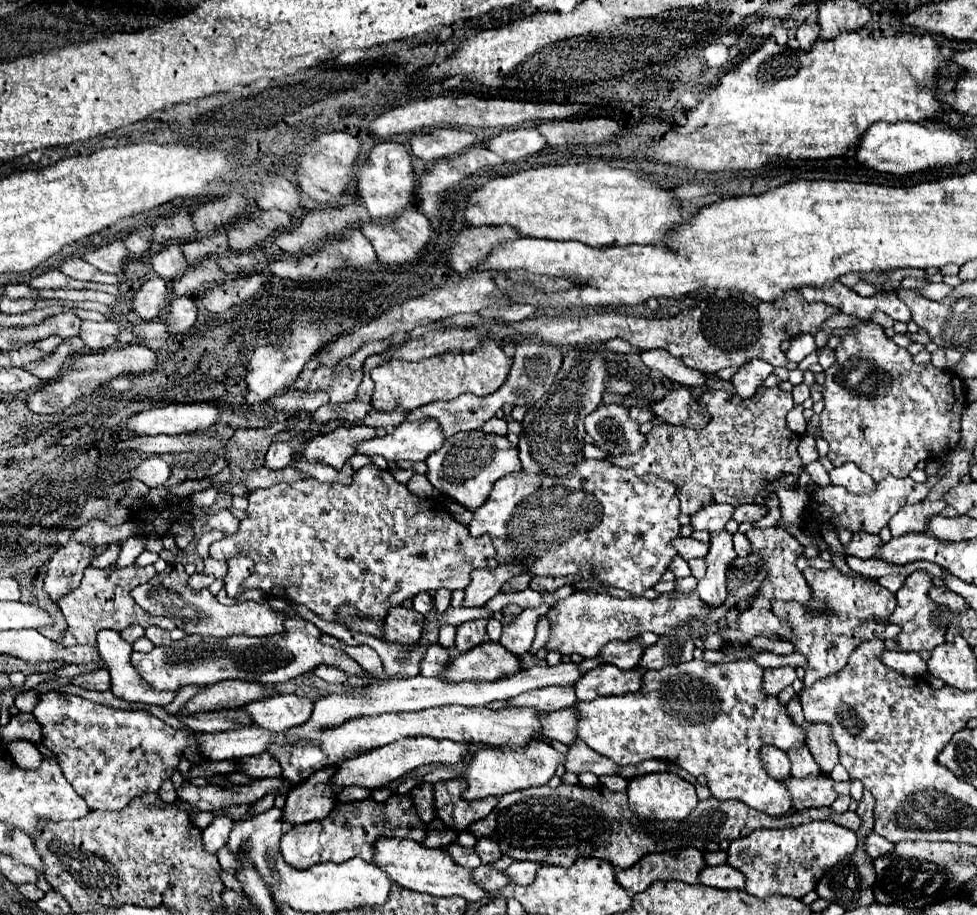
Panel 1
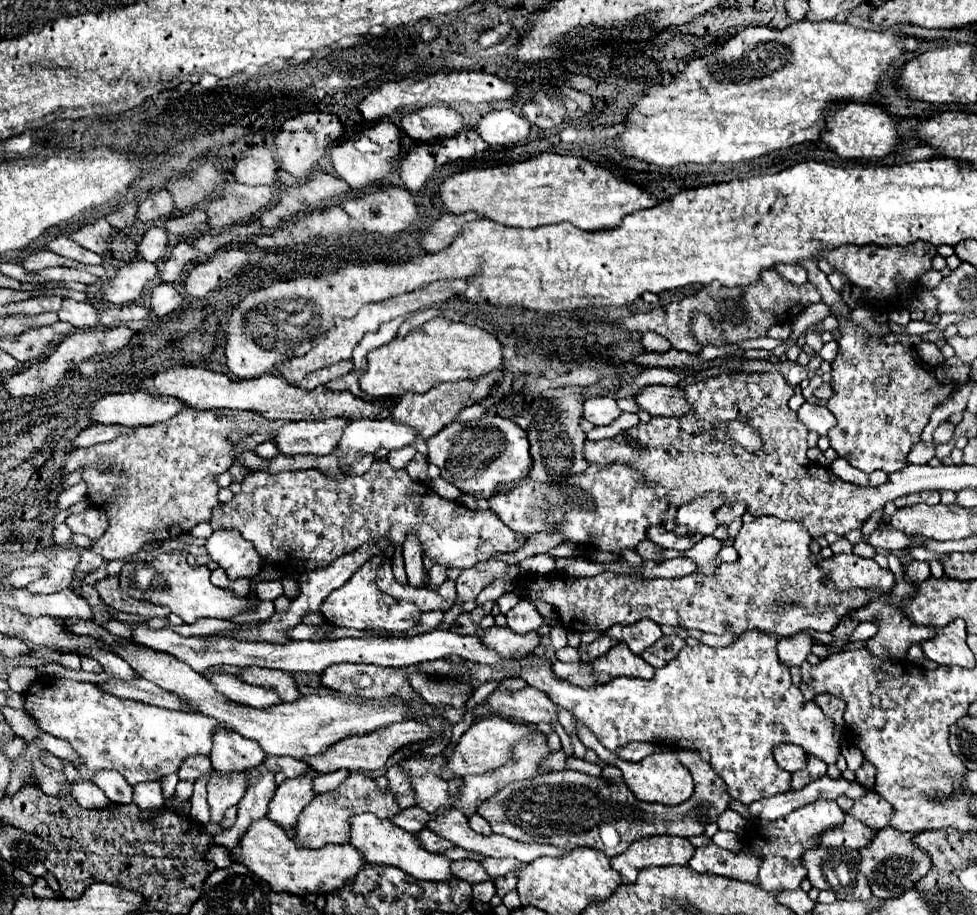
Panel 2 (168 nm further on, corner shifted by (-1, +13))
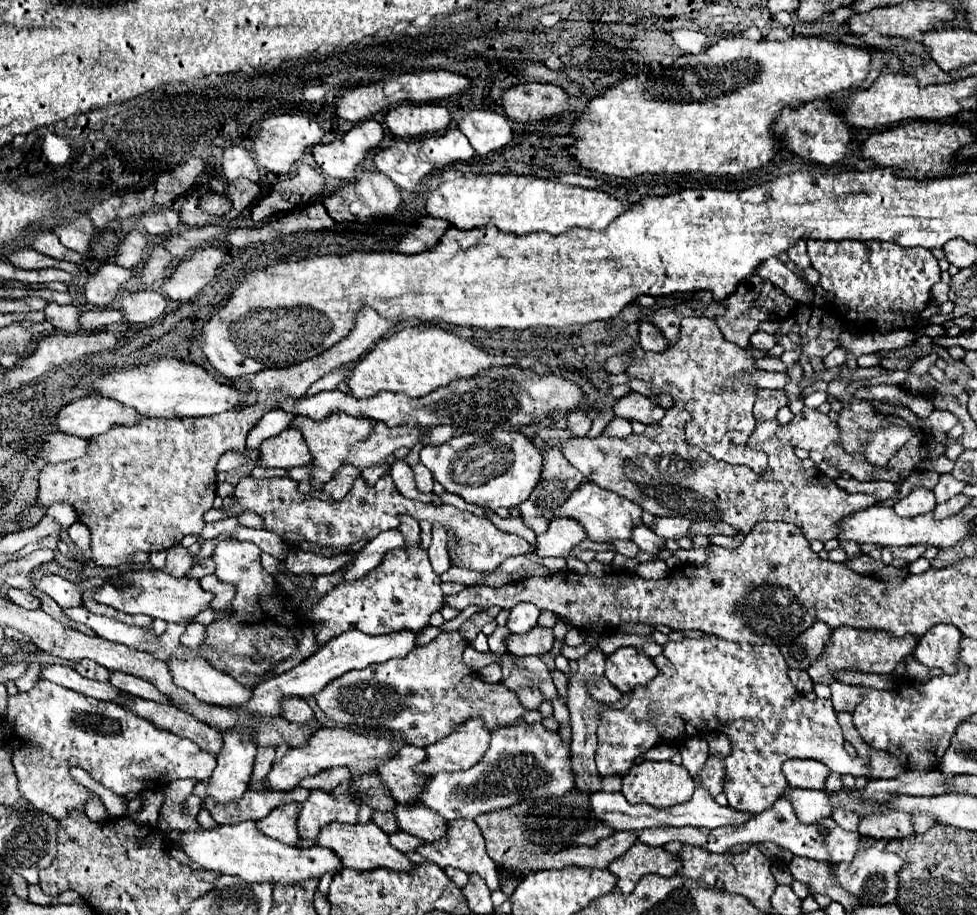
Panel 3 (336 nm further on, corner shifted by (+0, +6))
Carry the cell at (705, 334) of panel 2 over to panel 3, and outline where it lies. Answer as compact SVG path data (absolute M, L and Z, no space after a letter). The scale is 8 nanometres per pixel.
M685 317L681 321L679 341L675 345L669 345L661 353L643 351L639 345L635 345L629 355L633 357L633 363L625 369L629 377L649 383L657 391L655 397L669 395L675 405L681 405L691 413L691 421L685 423L685 439L691 445L697 445L715 459L731 465L745 465L757 475L765 473L767 455L747 447L747 439L755 429L751 409L757 387L735 381L735 375L741 371L757 371L753 347L737 347L725 341L713 319Z

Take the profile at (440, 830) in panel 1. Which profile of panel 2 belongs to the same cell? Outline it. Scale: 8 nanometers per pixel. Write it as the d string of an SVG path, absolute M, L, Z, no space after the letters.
M412 806L412 808L406 808L402 814L398 814L392 822L400 828L404 828L406 832L412 832L412 834L418 834L422 828L428 828L430 820L434 820L432 814L428 814L426 810L418 808L418 806Z

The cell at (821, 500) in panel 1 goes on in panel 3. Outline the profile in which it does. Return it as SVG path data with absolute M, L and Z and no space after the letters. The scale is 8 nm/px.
M757 389L757 401L753 407L753 415L757 415L757 423L759 423L759 431L761 431L761 439L767 441L767 455L771 457L771 467L765 471L765 475L753 475L753 471L749 467L743 465L729 465L725 461L717 461L713 459L709 453L699 451L699 447L693 447L685 441L685 423L687 419L691 419L691 415L683 409L673 405L665 417L655 423L649 425L641 435L629 435L627 439L613 439L613 437L583 437L583 439L563 439L563 441L555 441L563 455L567 457L567 461L571 465L575 465L577 469L581 469L581 473L585 475L587 481L615 491L617 495L641 505L645 511L659 515L659 517L673 517L673 515L681 515L685 519L691 521L723 521L727 525L731 525L735 531L747 535L755 523L759 521L787 521L797 525L807 541L829 541L837 537L837 521L853 511L859 509L867 509L875 503L873 495L863 495L863 493L847 493L843 489L839 489L835 485L833 479L825 477L819 473L819 469L803 469L801 461L795 457L793 445L779 441L773 433L779 429L779 423L775 419L775 413L787 405L787 395L783 389Z

